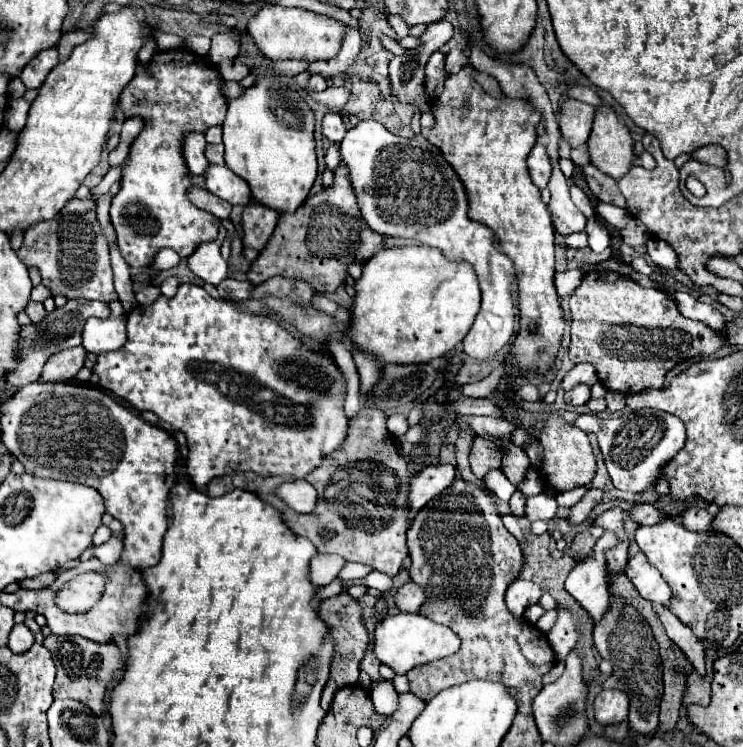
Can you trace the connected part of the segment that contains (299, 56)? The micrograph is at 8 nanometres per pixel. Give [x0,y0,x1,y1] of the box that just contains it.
[247,4,345,60]

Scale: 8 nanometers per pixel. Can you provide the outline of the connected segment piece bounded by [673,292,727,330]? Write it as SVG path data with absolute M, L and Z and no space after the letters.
M677 292L673 296L673 300L675 300L681 316L685 316L689 320L703 322L703 324L707 324L709 328L715 328L715 330L719 330L719 328L723 328L723 324L727 324L727 320L711 304L699 302L691 292Z

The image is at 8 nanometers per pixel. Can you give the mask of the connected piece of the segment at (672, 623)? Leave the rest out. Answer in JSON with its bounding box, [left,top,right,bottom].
[659,608,705,676]

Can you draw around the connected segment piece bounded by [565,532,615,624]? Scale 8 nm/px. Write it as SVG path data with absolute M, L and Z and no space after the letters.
M609 532L595 544L591 556L577 564L565 580L565 590L581 604L583 610L593 618L595 624L603 618L609 608L609 590L607 590L607 560L605 550L615 546L615 536Z

